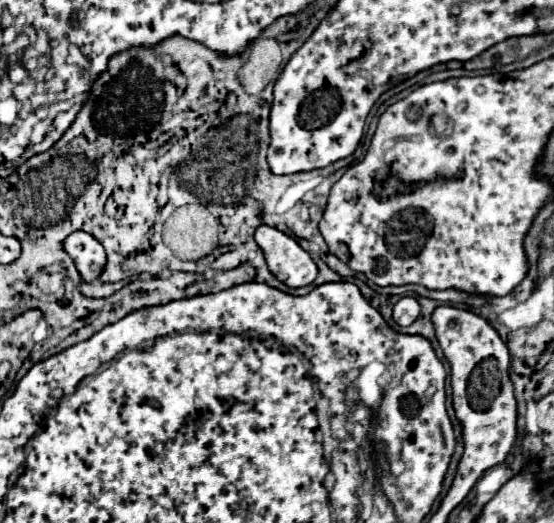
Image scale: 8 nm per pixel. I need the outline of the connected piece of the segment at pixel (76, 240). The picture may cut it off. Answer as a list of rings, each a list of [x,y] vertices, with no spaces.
[[[73,232],[63,240],[63,250],[75,260],[77,270],[85,282],[93,282],[99,278],[105,266],[105,250],[103,246],[87,232]]]

